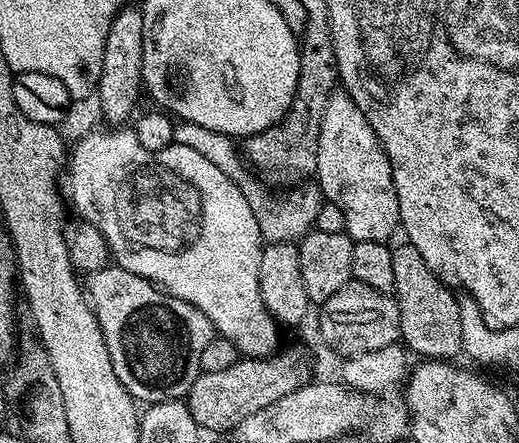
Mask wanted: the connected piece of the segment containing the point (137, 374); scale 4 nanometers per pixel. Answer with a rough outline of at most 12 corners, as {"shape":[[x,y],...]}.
{"shape":[[118,266],[87,300],[113,374],[144,405],[183,400],[217,335]]}

